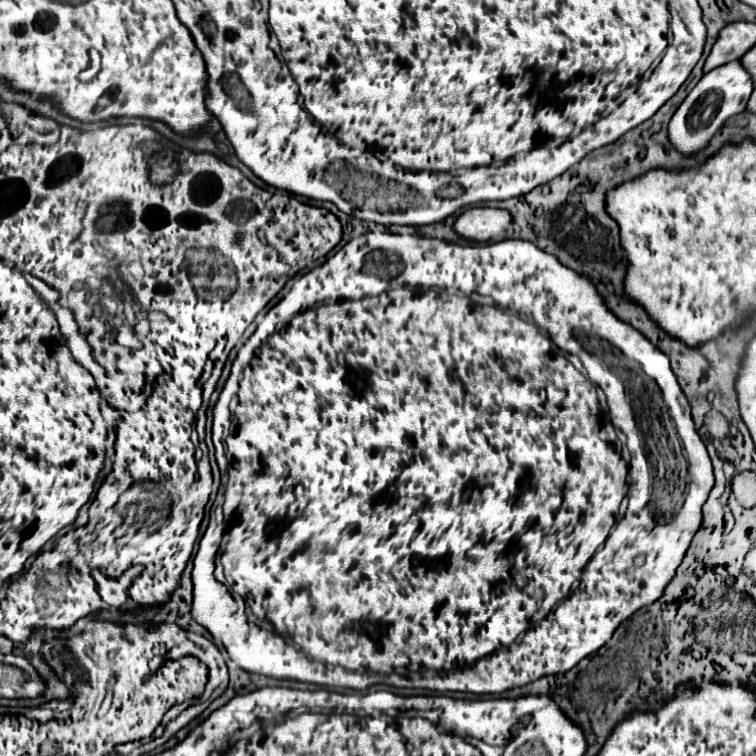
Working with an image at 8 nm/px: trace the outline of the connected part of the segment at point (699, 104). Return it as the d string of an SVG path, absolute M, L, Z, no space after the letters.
M740 60L722 64L720 68L714 68L712 72L706 72L700 82L692 88L692 92L686 96L686 100L680 104L676 114L672 116L668 134L674 144L674 148L682 154L692 154L708 144L708 140L714 136L718 128L724 126L724 122L742 112L746 108L746 102L752 94L754 82Z

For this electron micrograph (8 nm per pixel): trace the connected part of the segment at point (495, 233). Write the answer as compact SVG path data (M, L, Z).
M468 208L456 218L452 228L464 240L488 244L502 240L502 230L508 228L510 220L510 214L500 208Z

